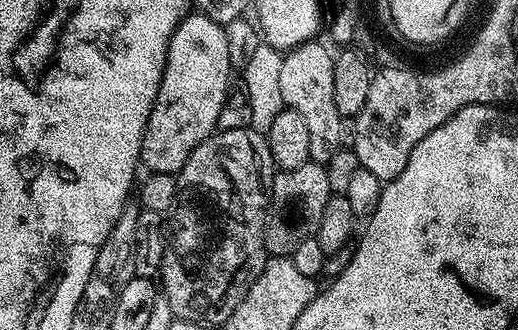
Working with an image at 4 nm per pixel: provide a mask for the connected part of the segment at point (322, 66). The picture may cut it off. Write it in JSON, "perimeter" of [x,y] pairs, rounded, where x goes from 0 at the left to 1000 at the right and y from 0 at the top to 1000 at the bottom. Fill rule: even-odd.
{"perimeter":[[[616,121],[585,127],[546,164],[542,194],[542,294],[548,324],[575,339],[589,361],[597,400],[597,473],[602,491],[631,494],[664,439],[662,382],[666,361],[651,339],[651,300],[643,291],[641,155],[631,155]]]}

